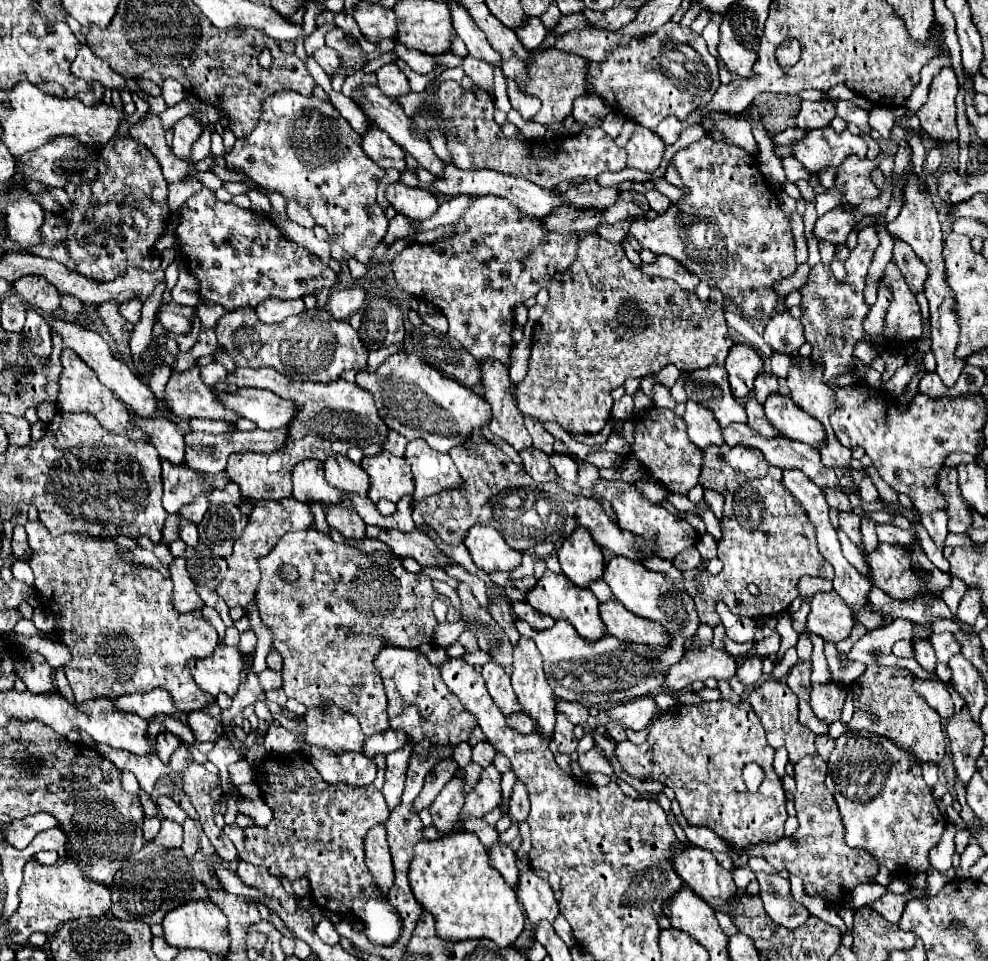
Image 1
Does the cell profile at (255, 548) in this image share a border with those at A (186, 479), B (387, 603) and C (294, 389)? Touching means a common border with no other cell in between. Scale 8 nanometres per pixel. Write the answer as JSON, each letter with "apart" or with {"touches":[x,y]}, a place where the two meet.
{"A":"apart","B":{"touches":[268,553]},"C":{"touches":[268,499]}}

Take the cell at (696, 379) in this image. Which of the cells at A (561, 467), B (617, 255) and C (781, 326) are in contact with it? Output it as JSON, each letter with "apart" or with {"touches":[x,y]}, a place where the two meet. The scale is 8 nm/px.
{"A":"apart","B":{"touches":[706,367]},"C":"apart"}

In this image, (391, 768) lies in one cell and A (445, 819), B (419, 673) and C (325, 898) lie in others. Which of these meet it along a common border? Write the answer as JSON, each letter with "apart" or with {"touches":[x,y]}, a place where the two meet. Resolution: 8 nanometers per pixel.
{"A":"apart","B":{"touches":[411,748]},"C":{"touches":[384,799]}}

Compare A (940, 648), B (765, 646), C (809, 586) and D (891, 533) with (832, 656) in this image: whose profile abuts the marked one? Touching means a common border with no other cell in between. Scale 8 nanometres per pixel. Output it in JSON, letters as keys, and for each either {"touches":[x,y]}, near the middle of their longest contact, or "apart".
{"A":"apart","B":"apart","C":"apart","D":"apart"}

